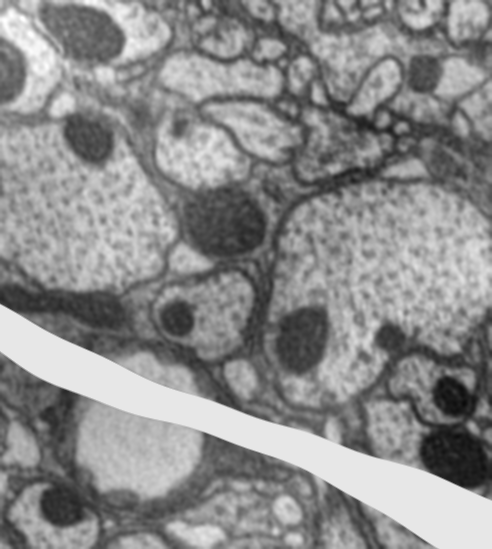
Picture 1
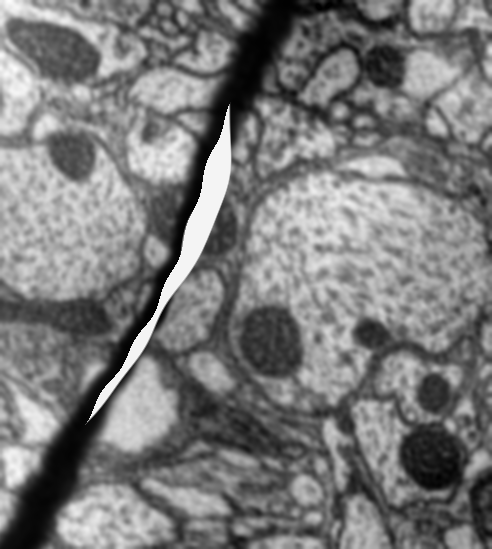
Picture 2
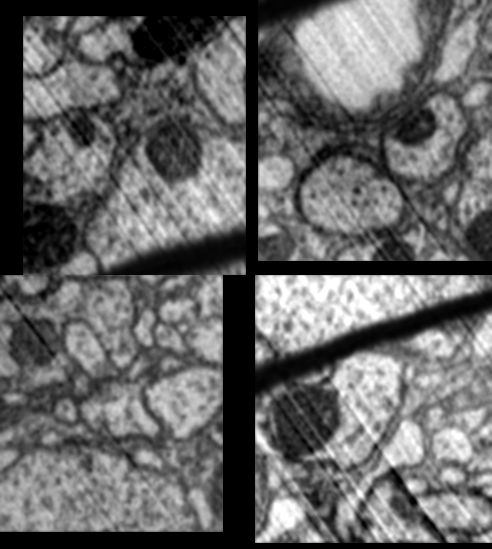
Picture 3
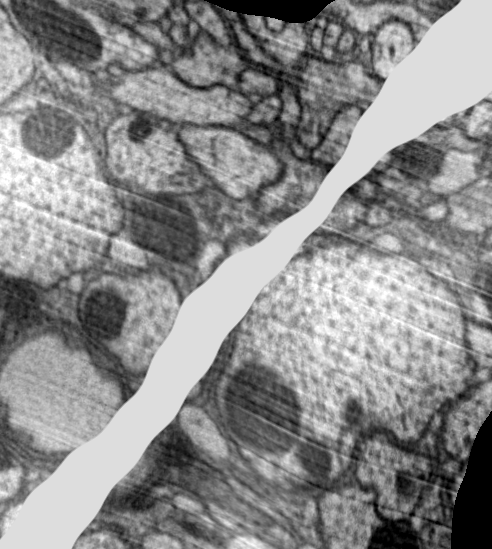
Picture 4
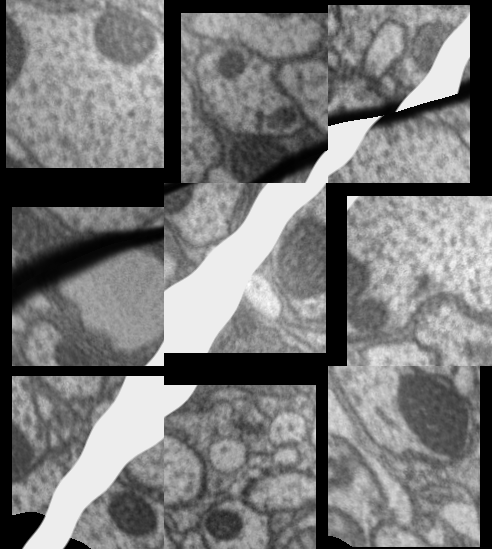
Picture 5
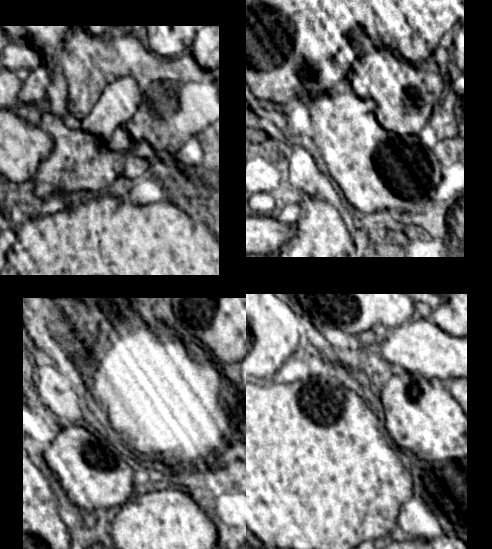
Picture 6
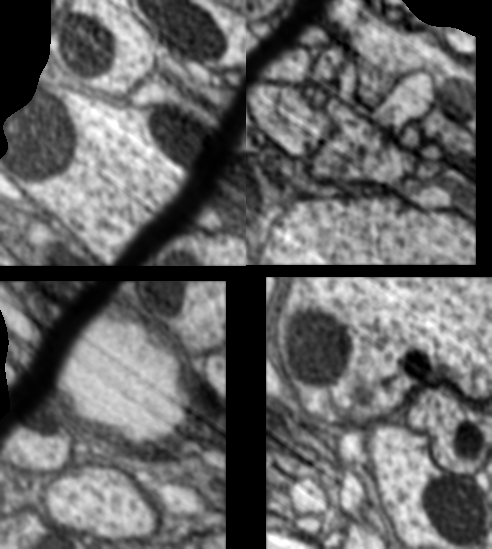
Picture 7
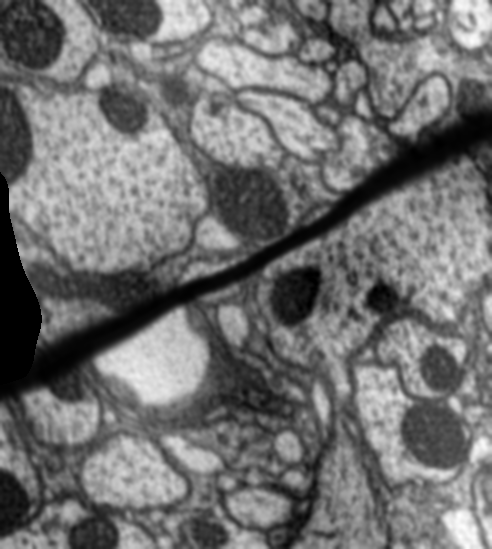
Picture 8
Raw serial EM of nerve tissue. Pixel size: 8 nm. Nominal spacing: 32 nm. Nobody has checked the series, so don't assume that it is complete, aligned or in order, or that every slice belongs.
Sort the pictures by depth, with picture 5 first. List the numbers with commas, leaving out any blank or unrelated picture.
5, 3, 4, 6, 7, 2, 1, 8

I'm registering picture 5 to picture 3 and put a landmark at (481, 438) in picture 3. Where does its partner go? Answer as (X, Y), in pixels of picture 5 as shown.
(261, 423)

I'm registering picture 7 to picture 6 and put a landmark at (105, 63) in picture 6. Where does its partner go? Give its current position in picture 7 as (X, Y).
(398, 53)

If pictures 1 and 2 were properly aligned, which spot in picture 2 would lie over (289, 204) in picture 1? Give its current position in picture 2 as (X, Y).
(251, 206)

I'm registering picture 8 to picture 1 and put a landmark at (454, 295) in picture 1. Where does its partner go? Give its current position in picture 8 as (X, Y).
(450, 254)

